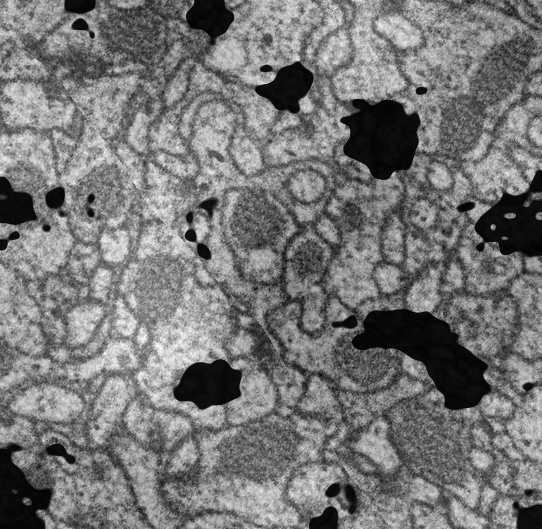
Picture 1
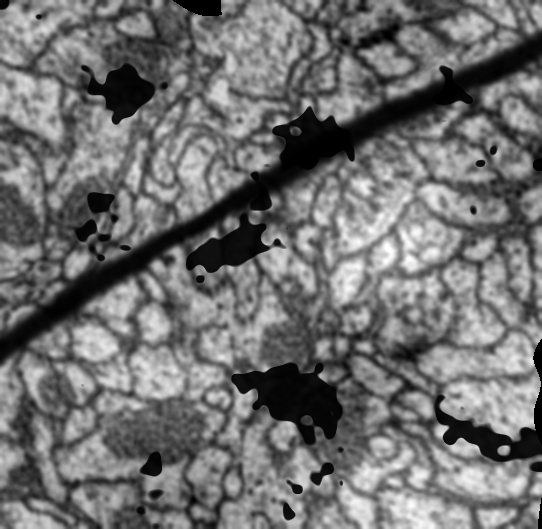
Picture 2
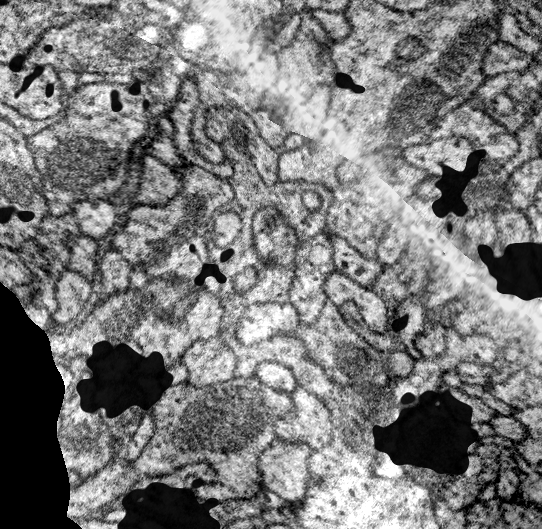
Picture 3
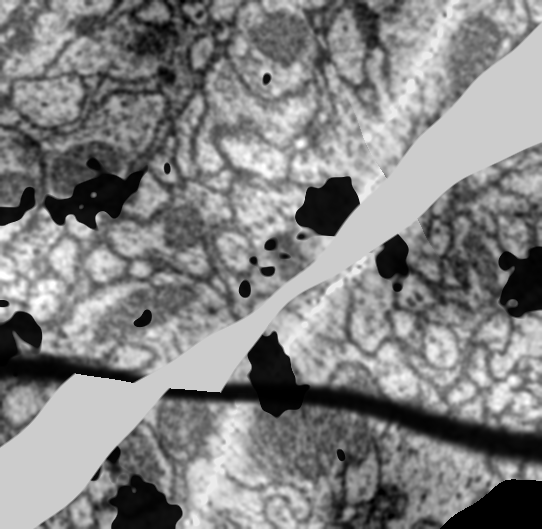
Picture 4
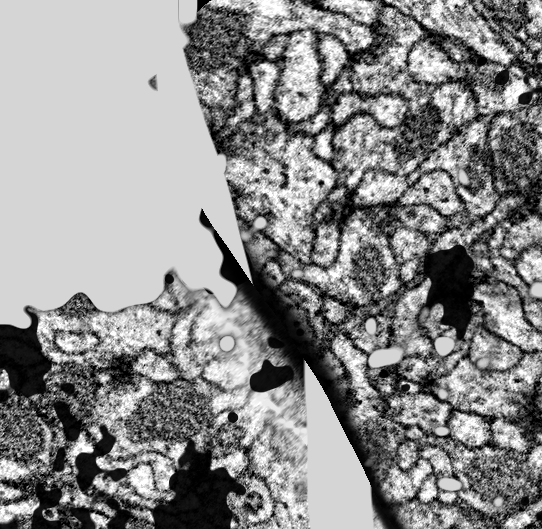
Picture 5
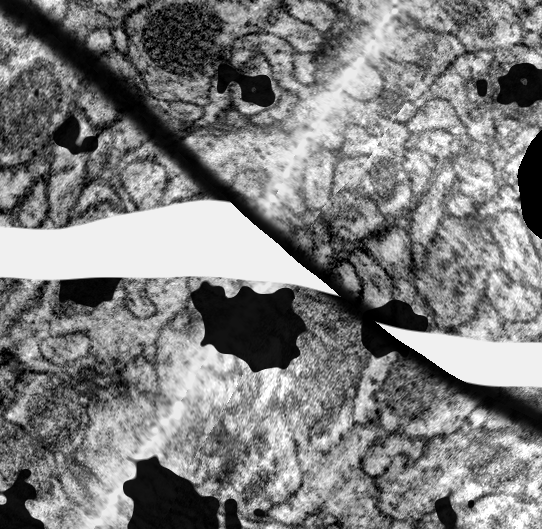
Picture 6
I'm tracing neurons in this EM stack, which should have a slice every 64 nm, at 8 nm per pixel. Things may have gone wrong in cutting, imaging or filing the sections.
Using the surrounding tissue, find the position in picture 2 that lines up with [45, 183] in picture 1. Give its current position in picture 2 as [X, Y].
[32, 199]

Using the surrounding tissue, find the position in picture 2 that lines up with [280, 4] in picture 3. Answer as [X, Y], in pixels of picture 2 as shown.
[317, 44]

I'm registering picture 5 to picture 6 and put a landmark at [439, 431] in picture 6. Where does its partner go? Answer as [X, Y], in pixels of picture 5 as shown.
[404, 493]

